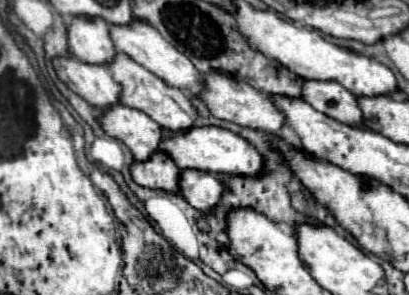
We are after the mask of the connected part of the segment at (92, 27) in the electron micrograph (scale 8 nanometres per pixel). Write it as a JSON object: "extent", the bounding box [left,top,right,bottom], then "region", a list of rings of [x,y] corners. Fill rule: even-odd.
{"extent":[68,19,118,65],"region":[[[70,19],[68,49],[78,61],[88,65],[110,65],[118,55],[110,37],[110,27],[104,19]]]}

